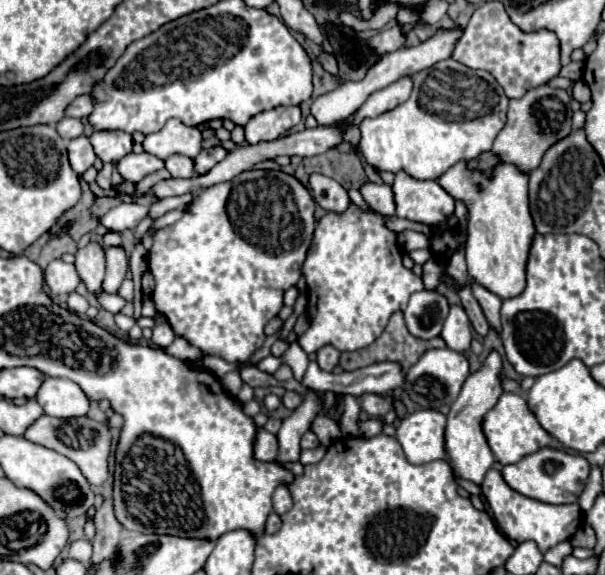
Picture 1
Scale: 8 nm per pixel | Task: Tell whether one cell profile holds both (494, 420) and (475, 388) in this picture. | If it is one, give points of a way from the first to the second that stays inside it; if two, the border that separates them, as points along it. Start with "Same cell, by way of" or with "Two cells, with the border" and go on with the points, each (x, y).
Two cells, with the border (496, 465), (494, 455), (488, 446), (488, 441), (484, 436), (481, 425), (484, 416), (494, 408), (503, 391)

